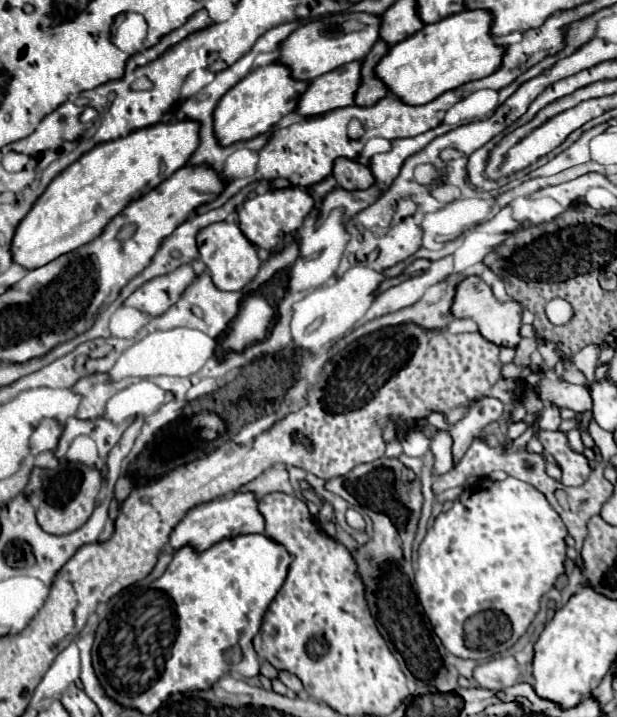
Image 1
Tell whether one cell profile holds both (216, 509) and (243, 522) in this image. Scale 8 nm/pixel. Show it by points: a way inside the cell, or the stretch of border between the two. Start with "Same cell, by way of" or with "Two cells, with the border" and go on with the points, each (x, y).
Same cell, by way of (228, 512)

